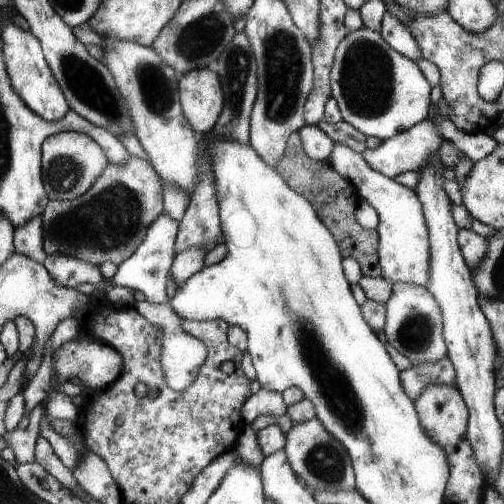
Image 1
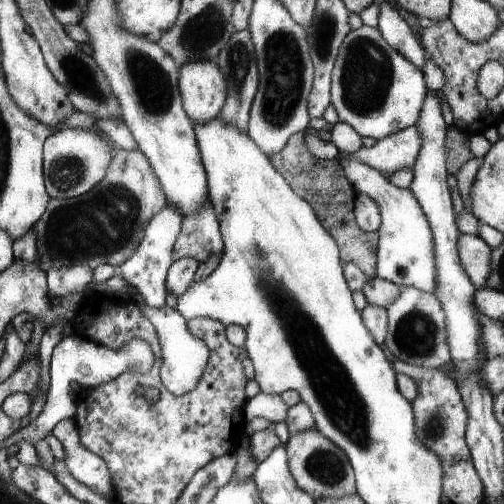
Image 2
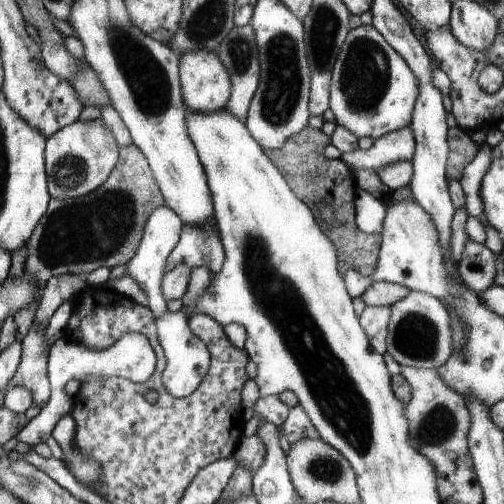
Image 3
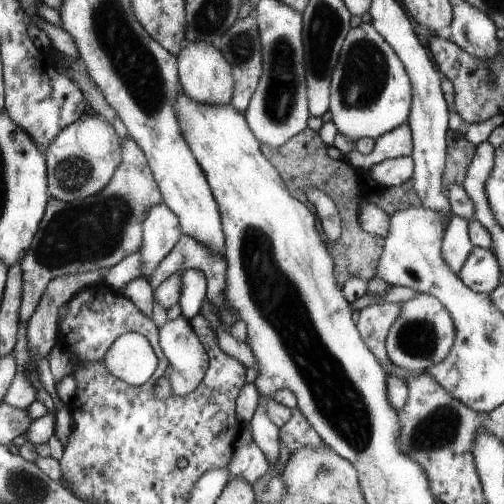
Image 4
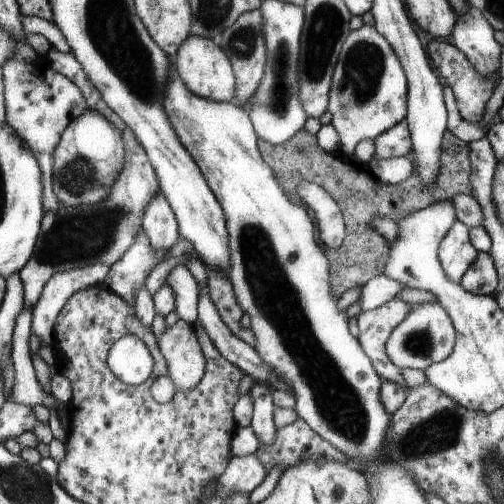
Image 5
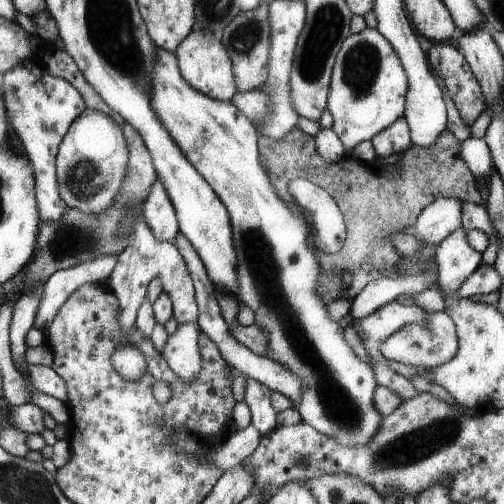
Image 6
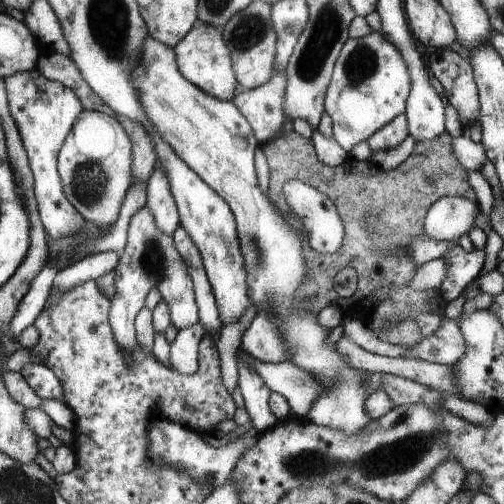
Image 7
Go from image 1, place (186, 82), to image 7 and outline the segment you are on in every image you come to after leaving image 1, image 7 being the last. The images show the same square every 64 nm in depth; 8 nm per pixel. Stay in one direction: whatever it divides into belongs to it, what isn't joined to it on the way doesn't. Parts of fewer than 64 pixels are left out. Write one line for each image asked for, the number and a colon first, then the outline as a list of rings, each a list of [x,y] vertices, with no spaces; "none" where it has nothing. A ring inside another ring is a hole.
2: [[[191,60],[179,68],[179,96],[183,112],[193,124],[219,118],[227,84],[215,60]]]
3: [[[193,50],[179,56],[179,84],[181,84],[185,110],[197,114],[225,110],[225,104],[231,94],[231,82],[227,78],[225,66],[221,66],[217,52],[207,52],[207,50]]]
4: [[[189,42],[187,46],[183,46],[183,50],[177,54],[175,60],[177,60],[181,94],[185,94],[191,102],[203,106],[225,106],[231,102],[233,76],[229,64],[225,62],[217,46],[211,46],[207,42]]]
5: [[[189,36],[179,46],[175,58],[173,58],[177,74],[183,78],[183,84],[189,92],[193,92],[199,98],[207,98],[213,102],[231,102],[235,96],[235,74],[231,68],[231,62],[227,54],[221,50],[217,40],[201,38],[201,36]]]
6: [[[193,28],[193,32],[181,40],[181,44],[175,48],[173,54],[177,58],[177,68],[183,76],[183,80],[189,86],[193,86],[195,90],[199,90],[199,94],[207,94],[221,102],[231,102],[233,94],[237,94],[233,62],[225,50],[225,44],[221,44],[217,36],[209,34],[207,30]]]
7: [[[197,22],[173,48],[175,56],[177,56],[177,66],[179,72],[185,80],[189,80],[193,86],[197,86],[199,90],[203,90],[205,94],[221,100],[221,102],[229,102],[235,98],[235,94],[239,92],[239,82],[233,74],[233,66],[231,66],[231,56],[229,50],[225,46],[225,40],[221,36],[221,30],[217,30],[215,26],[207,26]]]

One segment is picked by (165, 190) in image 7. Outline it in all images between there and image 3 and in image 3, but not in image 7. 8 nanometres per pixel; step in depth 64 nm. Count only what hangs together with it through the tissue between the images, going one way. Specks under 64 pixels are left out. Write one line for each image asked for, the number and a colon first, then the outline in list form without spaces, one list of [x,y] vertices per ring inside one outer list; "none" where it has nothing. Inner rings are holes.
3: [[[167,206],[153,210],[153,216],[149,218],[149,222],[145,226],[137,254],[133,254],[133,258],[129,258],[129,262],[125,262],[127,276],[133,278],[133,282],[141,286],[141,292],[147,300],[147,308],[149,308],[149,312],[153,312],[153,316],[161,316],[163,312],[167,312],[167,304],[161,294],[161,280],[165,278],[165,262],[169,262],[169,252],[173,250],[173,246],[179,240],[181,226],[183,226],[181,218],[173,210],[169,210]]]
4: [[[159,202],[149,210],[149,216],[143,224],[143,242],[139,248],[141,254],[141,278],[149,282],[153,278],[153,270],[169,256],[173,246],[177,244],[181,236],[181,226],[177,216],[165,206],[165,202]]]
5: [[[161,190],[147,204],[141,228],[149,236],[149,242],[155,250],[171,250],[181,240],[177,218]]]
6: [[[157,178],[151,186],[147,200],[141,206],[141,216],[161,242],[173,242],[179,232],[179,220],[175,216],[175,208],[169,200],[169,194],[163,182]]]

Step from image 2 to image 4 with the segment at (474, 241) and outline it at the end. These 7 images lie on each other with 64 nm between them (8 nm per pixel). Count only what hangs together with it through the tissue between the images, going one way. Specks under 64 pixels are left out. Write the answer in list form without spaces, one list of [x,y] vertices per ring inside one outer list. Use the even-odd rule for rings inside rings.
[[[473,246],[469,256],[465,258],[461,270],[457,272],[457,278],[461,284],[475,294],[489,294],[495,286],[499,286],[501,270],[497,266],[497,260],[491,250]]]

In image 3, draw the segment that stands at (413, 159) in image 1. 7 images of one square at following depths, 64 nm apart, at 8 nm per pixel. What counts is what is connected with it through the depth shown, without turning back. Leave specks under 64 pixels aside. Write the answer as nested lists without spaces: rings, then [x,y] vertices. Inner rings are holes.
[[[409,126],[395,130],[391,134],[385,134],[373,142],[367,150],[355,150],[349,154],[341,154],[339,160],[351,170],[351,168],[363,168],[363,170],[377,170],[387,164],[395,164],[401,160],[413,160],[415,152],[415,138],[413,130]]]

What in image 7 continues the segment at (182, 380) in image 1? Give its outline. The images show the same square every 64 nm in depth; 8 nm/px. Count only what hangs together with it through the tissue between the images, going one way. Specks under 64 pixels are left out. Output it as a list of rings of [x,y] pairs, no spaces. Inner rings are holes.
[[[197,322],[191,328],[179,330],[175,340],[169,344],[169,360],[171,360],[171,370],[189,376],[197,372],[197,356],[199,356],[199,342],[207,334],[207,330]]]

